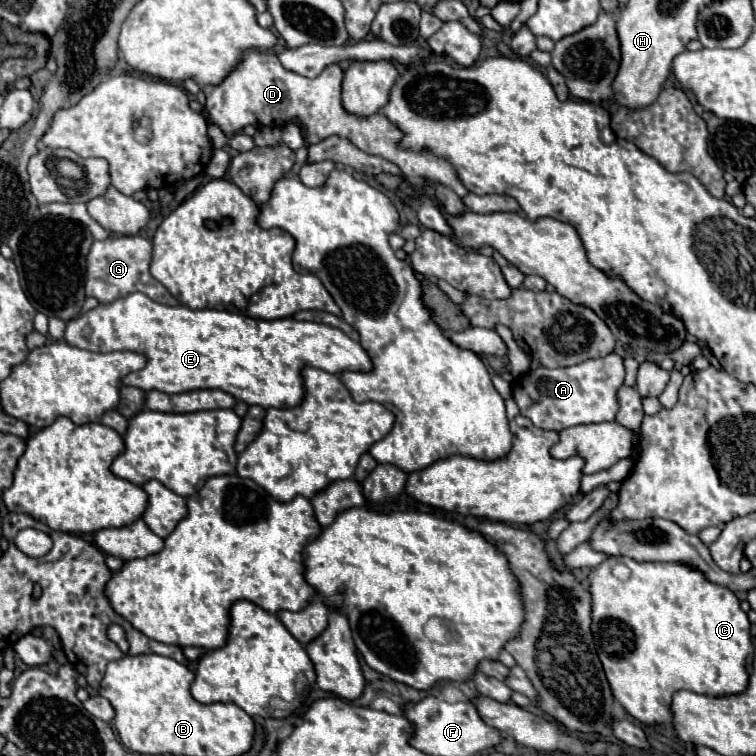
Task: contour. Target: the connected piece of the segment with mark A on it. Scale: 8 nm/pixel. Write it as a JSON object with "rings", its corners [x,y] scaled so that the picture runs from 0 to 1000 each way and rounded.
{"rings":[[[817,468],[775,476],[751,487],[709,487],[698,489],[677,505],[677,524],[688,548],[701,553],[706,563],[720,569],[746,569],[765,561],[812,558],[817,545],[815,516],[825,508],[825,481]]]}

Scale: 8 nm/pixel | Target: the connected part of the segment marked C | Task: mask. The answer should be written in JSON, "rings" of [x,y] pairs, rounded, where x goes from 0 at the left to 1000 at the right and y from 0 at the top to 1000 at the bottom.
{"rings":[[[804,738],[802,743],[796,743],[794,749],[788,749],[786,754],[780,754],[778,759],[778,783],[783,788],[783,839],[786,839],[786,852],[788,852],[788,862],[791,870],[799,881],[802,897],[807,902],[810,918],[812,923],[847,955],[852,958],[870,958],[870,955],[886,955],[889,944],[886,944],[886,929],[889,929],[889,918],[894,913],[915,913],[923,918],[937,918],[937,921],[963,921],[963,918],[976,918],[987,910],[992,889],[995,889],[995,847],[992,847],[992,823],[989,815],[981,810],[979,804],[979,794],[974,791],[974,786],[952,772],[939,770],[929,754],[905,746],[905,743],[841,743],[836,738],[823,738],[823,743],[828,743],[836,754],[831,770],[820,770],[810,762],[807,749],[810,749],[812,738]]]}

